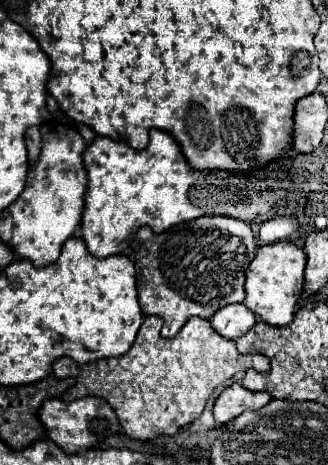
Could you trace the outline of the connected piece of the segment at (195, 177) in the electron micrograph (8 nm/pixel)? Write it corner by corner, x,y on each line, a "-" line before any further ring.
160,129
150,131
150,143
142,151
132,151
124,141
96,137
84,151
84,167
88,183
80,229
94,257
121,254
130,246
134,237
132,221
136,229
146,225
154,233
202,215
232,215
248,221
272,211
288,195
290,185
284,159
264,167
250,179
226,171
194,171
186,163
178,143

